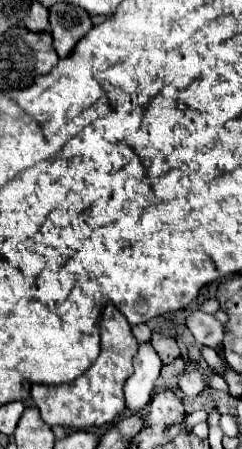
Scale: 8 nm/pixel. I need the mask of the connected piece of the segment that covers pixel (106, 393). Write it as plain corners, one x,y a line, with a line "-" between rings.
113,304
105,306
99,326
101,326
101,354
85,374
81,374
77,380
69,384
59,384
59,386
31,384
31,398
41,410
41,418
49,426
59,424
69,430
85,430
85,428
109,424
125,412
123,386
129,374
133,374
131,360
137,352
137,340
131,334
129,322

